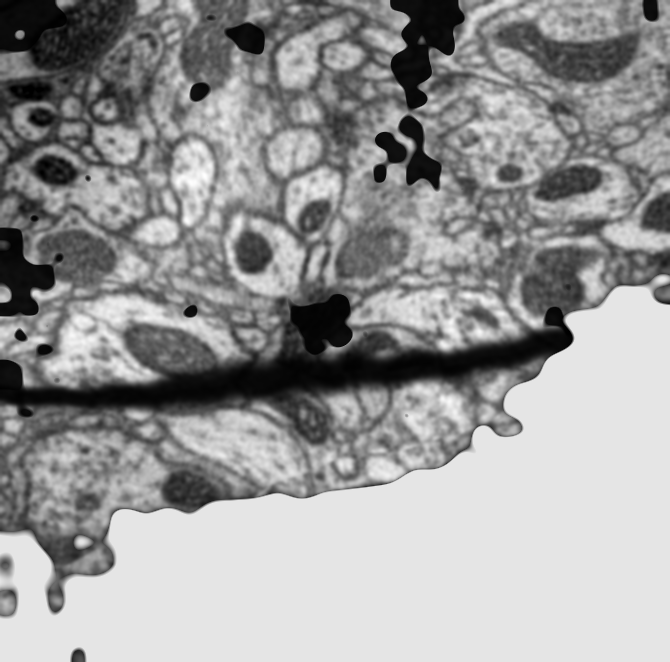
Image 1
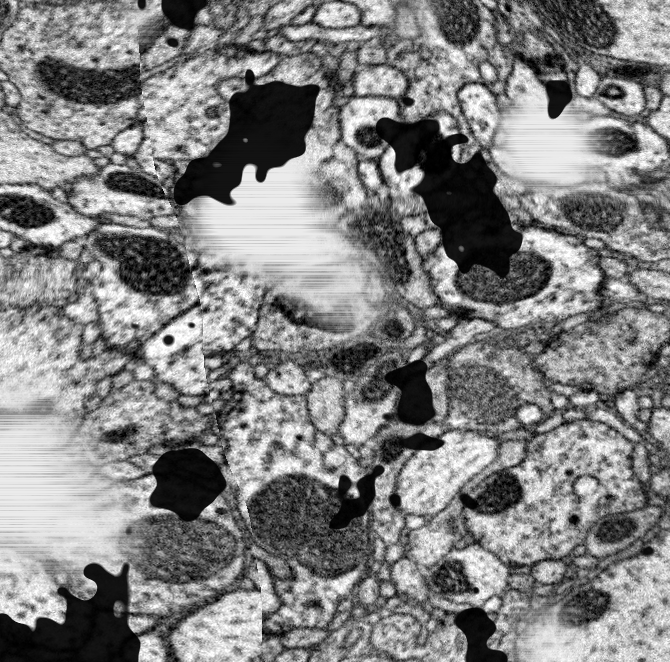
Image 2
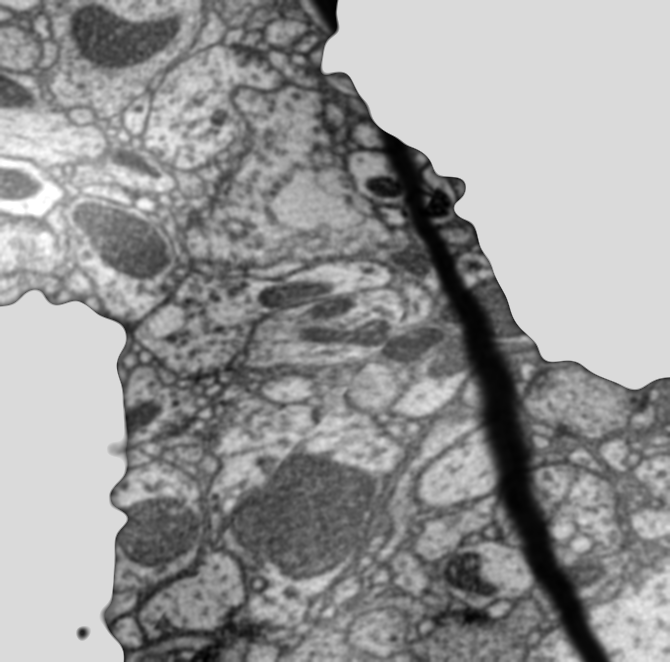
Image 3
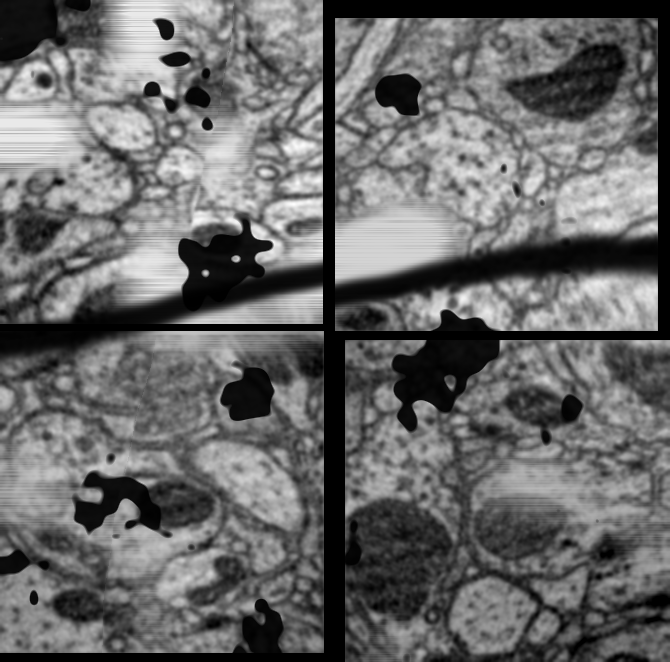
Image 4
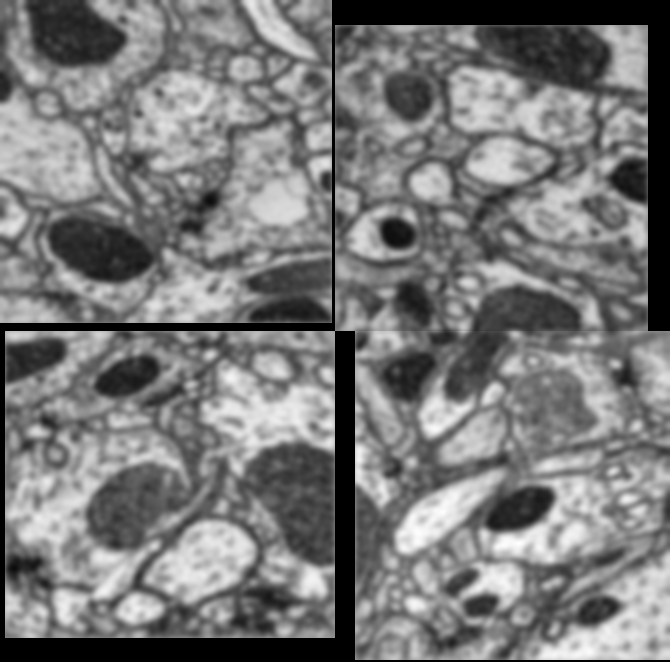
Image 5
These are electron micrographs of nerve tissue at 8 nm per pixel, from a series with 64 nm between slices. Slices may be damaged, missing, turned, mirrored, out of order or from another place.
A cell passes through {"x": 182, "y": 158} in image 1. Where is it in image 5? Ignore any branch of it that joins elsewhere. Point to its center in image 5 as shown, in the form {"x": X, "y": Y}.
{"x": 431, "y": 183}

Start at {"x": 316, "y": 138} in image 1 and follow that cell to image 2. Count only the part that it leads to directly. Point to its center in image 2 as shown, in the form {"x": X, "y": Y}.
{"x": 366, "y": 80}

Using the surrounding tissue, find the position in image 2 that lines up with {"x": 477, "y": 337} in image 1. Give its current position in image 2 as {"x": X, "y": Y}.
{"x": 231, "y": 285}

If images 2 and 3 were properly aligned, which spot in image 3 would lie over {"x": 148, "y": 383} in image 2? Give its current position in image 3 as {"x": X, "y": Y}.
{"x": 149, "y": 369}

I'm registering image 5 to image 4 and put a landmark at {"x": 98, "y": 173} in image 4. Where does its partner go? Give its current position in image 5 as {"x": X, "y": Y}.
{"x": 555, "y": 197}

